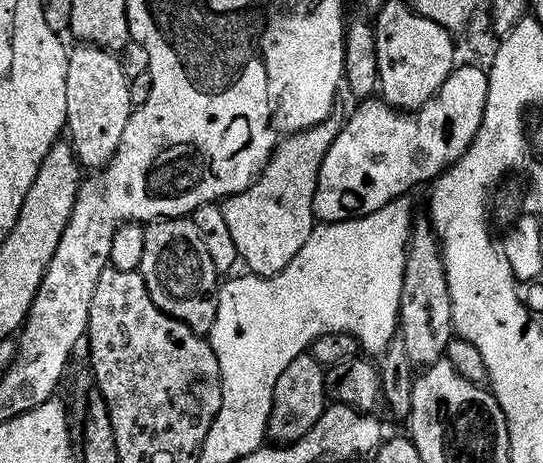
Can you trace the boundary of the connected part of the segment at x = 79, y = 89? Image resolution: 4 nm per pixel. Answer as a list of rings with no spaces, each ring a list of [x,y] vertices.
[[[91,44],[73,49],[68,59],[66,100],[68,101],[67,133],[72,133],[70,145],[76,151],[85,171],[103,171],[118,152],[122,132],[132,119],[133,104],[130,100],[129,75],[124,75],[115,53],[101,50]]]

